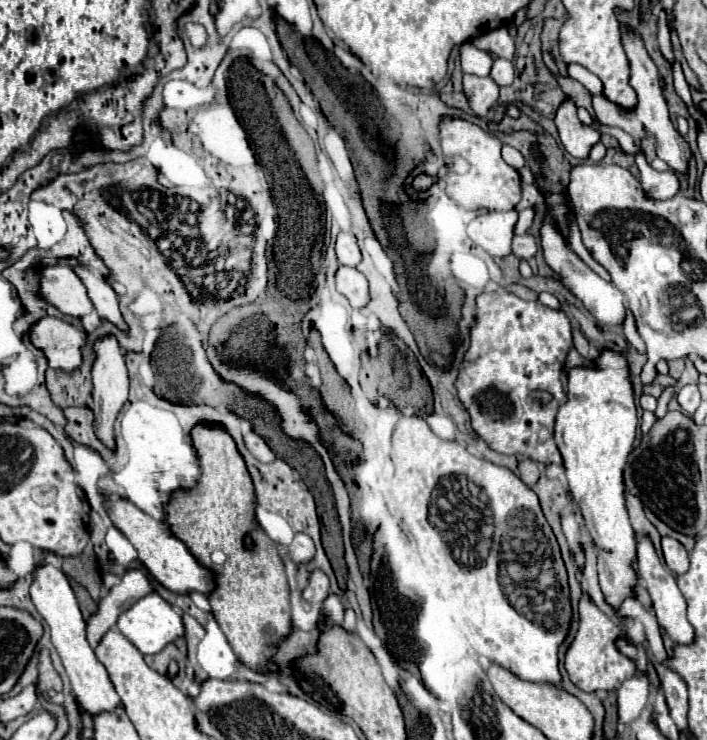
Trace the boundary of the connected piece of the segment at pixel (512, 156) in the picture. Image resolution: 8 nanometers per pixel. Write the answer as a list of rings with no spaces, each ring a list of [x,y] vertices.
[[[503,144],[501,154],[506,163],[514,167],[516,170],[519,170],[525,165],[524,156],[510,145]]]

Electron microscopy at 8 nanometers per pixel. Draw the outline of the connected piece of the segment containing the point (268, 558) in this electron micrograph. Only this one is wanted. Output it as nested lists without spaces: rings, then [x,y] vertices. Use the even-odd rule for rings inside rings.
[[[198,425],[192,429],[192,439],[200,455],[202,479],[194,489],[178,491],[172,495],[172,501],[168,505],[168,525],[172,533],[188,545],[192,555],[204,567],[216,573],[216,591],[208,597],[212,605],[212,615],[218,621],[228,643],[240,657],[240,661],[254,671],[276,671],[276,665],[272,661],[276,653],[276,643],[282,643],[292,633],[290,593],[288,593],[284,563],[278,555],[274,541],[256,525],[256,517],[254,517],[256,497],[254,497],[252,479],[232,437],[220,425]],[[246,535],[254,539],[252,551],[244,547]]]

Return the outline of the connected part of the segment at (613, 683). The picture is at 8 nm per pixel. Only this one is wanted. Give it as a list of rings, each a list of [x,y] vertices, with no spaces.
[[[582,599],[580,601],[580,629],[578,629],[576,639],[570,645],[570,649],[566,653],[566,661],[564,661],[566,671],[574,685],[578,685],[582,691],[588,691],[588,693],[594,693],[598,689],[616,691],[618,685],[622,685],[622,681],[636,675],[634,661],[630,661],[626,655],[618,653],[618,649],[614,645],[618,637],[622,637],[620,623],[616,619],[610,619],[608,615],[604,615],[594,605],[594,601]]]

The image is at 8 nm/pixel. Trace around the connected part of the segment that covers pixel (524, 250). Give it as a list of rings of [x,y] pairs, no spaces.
[[[516,235],[514,241],[512,241],[512,253],[520,259],[530,259],[534,257],[538,251],[538,243],[532,235]]]

